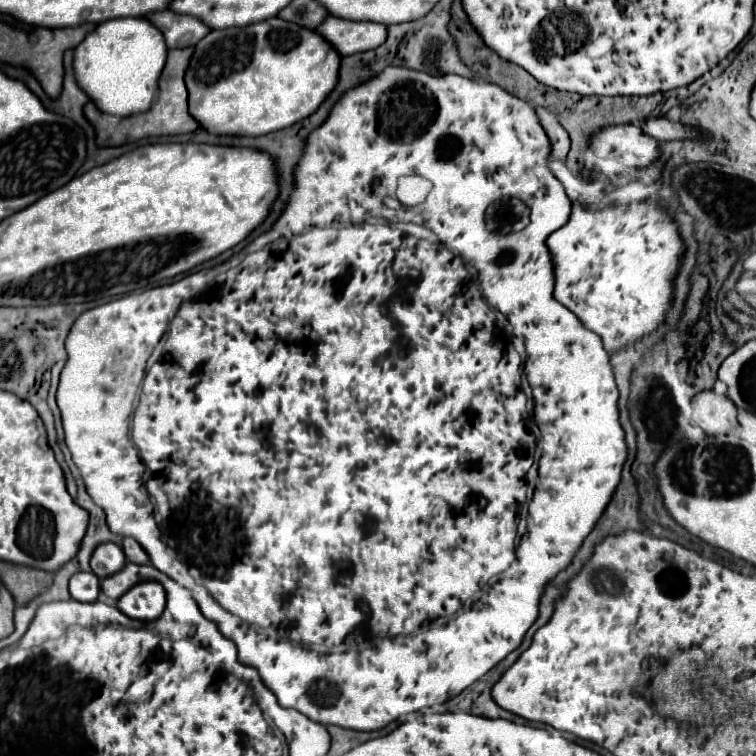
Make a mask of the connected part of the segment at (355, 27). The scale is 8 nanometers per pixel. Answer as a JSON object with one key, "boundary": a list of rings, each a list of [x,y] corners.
{"boundary":[[[328,16],[316,32],[340,54],[350,56],[366,50],[374,50],[384,42],[384,32],[388,28],[374,22],[350,22]]]}

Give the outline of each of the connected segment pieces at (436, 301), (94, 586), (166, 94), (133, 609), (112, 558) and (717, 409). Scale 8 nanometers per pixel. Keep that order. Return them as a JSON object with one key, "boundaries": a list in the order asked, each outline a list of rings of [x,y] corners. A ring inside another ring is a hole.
{"boundaries":[[[[386,66],[380,74],[372,76],[370,80],[362,82],[360,86],[354,86],[352,90],[346,90],[346,92],[340,96],[340,100],[332,106],[328,118],[326,118],[316,130],[312,130],[312,132],[308,134],[308,138],[306,138],[306,142],[304,142],[304,148],[302,148],[302,156],[300,156],[300,160],[296,162],[296,168],[294,168],[294,188],[292,188],[292,194],[290,194],[290,198],[288,198],[288,202],[286,202],[284,212],[278,216],[278,220],[274,222],[274,226],[272,226],[268,232],[260,234],[256,240],[252,240],[252,242],[244,248],[246,252],[253,253],[248,254],[236,268],[232,268],[232,270],[228,270],[228,272],[224,272],[224,274],[218,274],[218,276],[216,276],[212,282],[208,282],[206,286],[196,284],[196,280],[200,280],[200,276],[204,276],[204,272],[208,272],[208,270],[200,270],[200,272],[194,272],[194,274],[190,274],[190,276],[186,276],[186,278],[182,278],[182,280],[178,280],[178,282],[174,282],[174,284],[166,284],[166,286],[158,286],[158,288],[142,290],[142,292],[132,292],[123,297],[113,299],[112,302],[108,302],[108,304],[102,304],[102,306],[96,306],[96,308],[92,308],[92,310],[86,310],[86,312],[76,320],[76,324],[72,326],[72,332],[68,334],[68,340],[66,340],[68,362],[66,362],[66,366],[64,366],[64,370],[62,370],[62,376],[60,376],[60,384],[58,384],[58,392],[56,392],[56,402],[58,402],[58,408],[60,408],[60,412],[62,412],[62,424],[64,424],[66,444],[68,444],[68,448],[70,448],[70,454],[72,454],[74,464],[78,466],[78,470],[80,470],[80,474],[82,474],[82,478],[84,478],[84,484],[86,484],[88,494],[90,494],[92,500],[96,500],[96,504],[104,510],[104,514],[106,514],[106,522],[108,522],[108,526],[110,526],[110,530],[112,530],[114,534],[136,538],[136,542],[140,542],[142,548],[148,552],[150,562],[152,562],[154,568],[158,568],[160,572],[164,572],[166,576],[170,576],[174,582],[178,582],[180,586],[184,586],[184,588],[188,588],[188,590],[192,592],[192,596],[194,596],[196,604],[200,606],[202,614],[204,614],[208,620],[214,620],[214,622],[218,624],[220,632],[222,632],[228,640],[232,640],[232,642],[236,644],[236,648],[238,648],[238,660],[240,660],[242,664],[248,664],[248,666],[258,668],[262,682],[276,694],[278,704],[280,704],[282,708],[296,708],[298,712],[306,714],[310,720],[320,722],[320,724],[324,724],[324,726],[328,726],[328,724],[336,724],[336,726],[350,728],[350,730],[378,730],[378,728],[384,728],[386,724],[390,724],[392,720],[396,720],[396,718],[402,716],[402,714],[416,712],[416,710],[420,710],[420,708],[434,706],[434,704],[444,704],[446,700],[450,700],[450,698],[454,698],[456,694],[460,694],[464,688],[468,688],[472,682],[476,682],[480,676],[484,676],[490,668],[494,668],[500,660],[504,660],[512,650],[516,650],[516,648],[522,644],[522,638],[524,638],[526,630],[532,626],[532,622],[534,622],[536,616],[538,616],[538,602],[540,602],[540,594],[542,594],[544,586],[546,586],[546,584],[560,572],[560,570],[564,570],[564,568],[570,564],[572,556],[576,554],[576,548],[580,548],[584,536],[588,536],[588,532],[592,530],[592,524],[600,518],[600,512],[604,512],[604,504],[608,504],[608,500],[612,498],[612,492],[616,490],[616,484],[620,482],[620,468],[622,468],[622,464],[626,462],[626,442],[624,442],[624,430],[622,430],[622,426],[620,426],[620,422],[618,422],[618,406],[616,406],[616,402],[618,402],[618,390],[616,390],[616,382],[614,382],[614,376],[612,376],[612,368],[610,368],[608,352],[606,352],[604,346],[602,346],[602,338],[600,338],[596,332],[588,330],[588,328],[580,322],[580,318],[578,318],[576,314],[572,314],[566,306],[562,306],[562,304],[552,296],[552,292],[554,292],[554,270],[552,270],[552,266],[554,266],[554,264],[552,264],[552,254],[548,252],[548,246],[546,246],[546,238],[548,238],[552,232],[556,232],[558,228],[562,228],[562,226],[568,222],[570,212],[572,212],[572,202],[568,200],[568,196],[566,196],[566,192],[564,192],[564,188],[562,188],[562,184],[560,184],[560,180],[558,180],[558,178],[552,174],[552,170],[548,168],[548,156],[550,156],[550,152],[552,152],[550,138],[548,138],[548,134],[544,132],[544,128],[542,128],[540,120],[538,120],[538,114],[536,114],[534,106],[532,106],[530,102],[524,102],[524,100],[520,100],[520,98],[516,98],[516,96],[504,92],[500,86],[496,86],[496,84],[488,84],[488,82],[476,82],[476,80],[472,80],[472,78],[454,76],[454,74],[446,74],[446,76],[430,76],[430,74],[426,74],[426,72],[418,72],[418,70],[410,70],[410,68]],[[406,174],[418,174],[418,176],[428,178],[428,180],[432,182],[432,192],[428,194],[426,202],[420,204],[420,206],[416,206],[416,208],[404,207],[398,202],[397,198],[384,198],[384,196],[394,196],[394,192],[396,192],[396,180],[398,180],[400,176],[406,176]],[[502,196],[520,198],[520,200],[526,202],[526,206],[530,208],[530,222],[528,222],[528,226],[524,226],[520,232],[494,234],[494,232],[490,232],[490,230],[486,228],[486,220],[484,220],[486,208],[488,208],[494,200],[498,200],[498,198],[502,198]],[[460,258],[462,258],[462,260],[468,260],[468,264],[472,264],[472,266],[478,270],[478,278],[480,278],[480,284],[482,284],[484,298],[488,300],[488,304],[492,304],[492,308],[500,310],[500,312],[508,318],[508,322],[510,322],[512,328],[514,328],[514,334],[516,334],[516,336],[522,336],[522,338],[524,338],[524,346],[526,346],[524,372],[526,372],[526,378],[528,378],[528,382],[530,382],[530,386],[532,386],[532,394],[534,394],[534,420],[536,420],[536,424],[538,424],[538,428],[540,428],[540,442],[538,442],[538,448],[542,450],[542,456],[540,456],[540,460],[538,460],[536,492],[534,492],[534,498],[532,498],[530,506],[528,506],[526,534],[517,537],[517,539],[516,526],[518,526],[518,520],[520,520],[520,518],[518,518],[518,508],[520,508],[520,504],[526,500],[526,472],[528,472],[528,468],[534,464],[534,450],[536,450],[536,436],[528,430],[526,394],[524,394],[522,388],[520,388],[520,378],[522,378],[522,372],[520,372],[520,356],[518,356],[518,352],[516,352],[514,346],[512,346],[512,338],[508,338],[508,334],[500,330],[496,312],[482,300],[482,294],[476,290],[476,286],[474,286],[474,282],[472,282],[472,278],[470,278],[470,274],[468,274],[468,270],[466,270],[466,266],[464,266],[464,262],[462,262]],[[168,324],[170,324],[170,334],[168,334],[168,340],[166,340],[166,344],[164,344],[164,356],[162,356],[162,358],[160,358],[160,360],[146,372],[146,378],[144,378],[144,368],[146,368],[146,362],[148,362],[148,358],[150,358],[150,354],[152,354],[152,348],[162,340],[164,332],[168,330]],[[144,464],[146,464],[148,470],[152,472],[152,478],[146,482],[146,488],[148,488],[148,490],[144,488]],[[168,522],[170,522],[170,524],[174,522],[176,528],[180,526],[182,532],[186,532],[186,534],[182,534],[182,540],[178,540],[178,542],[186,542],[186,546],[184,546],[184,550],[180,548],[180,550],[176,550],[176,552],[178,552],[178,556],[180,556],[182,560],[186,560],[186,562],[190,564],[190,574],[192,574],[192,576],[188,574],[188,564],[186,564],[186,562],[180,562],[180,560],[174,558],[174,556],[170,556],[166,544],[160,540],[160,538],[162,538],[162,536],[160,536],[160,530],[164,532]],[[496,574],[500,574],[500,576],[498,576],[498,582],[496,582],[494,586],[489,586],[489,583],[487,583],[488,580],[490,580],[492,576],[496,576]],[[356,596],[368,596],[368,600],[362,600],[362,602],[368,602],[368,604],[362,606],[362,608],[358,608]]],[[[76,572],[70,580],[70,596],[78,602],[96,602],[100,594],[100,580],[90,572]]],[[[192,48],[184,50],[168,50],[168,60],[164,66],[164,72],[160,76],[160,92],[158,100],[152,104],[152,108],[140,116],[128,116],[128,118],[114,118],[104,116],[92,102],[84,106],[84,116],[96,130],[96,144],[100,148],[104,146],[122,146],[134,140],[142,140],[146,136],[174,136],[174,134],[188,134],[198,128],[198,122],[188,114],[188,92],[184,86],[184,72],[188,66],[188,56],[192,56]]],[[[156,580],[138,582],[118,600],[118,608],[136,620],[156,620],[164,612],[164,606],[166,592]]],[[[114,542],[100,544],[100,548],[94,550],[92,560],[90,560],[92,572],[98,578],[106,578],[106,576],[112,576],[112,574],[120,572],[120,568],[124,568],[124,564],[126,564],[124,550]]],[[[702,390],[690,400],[690,422],[700,426],[706,434],[718,436],[734,432],[738,426],[738,410],[726,396]]]]}

